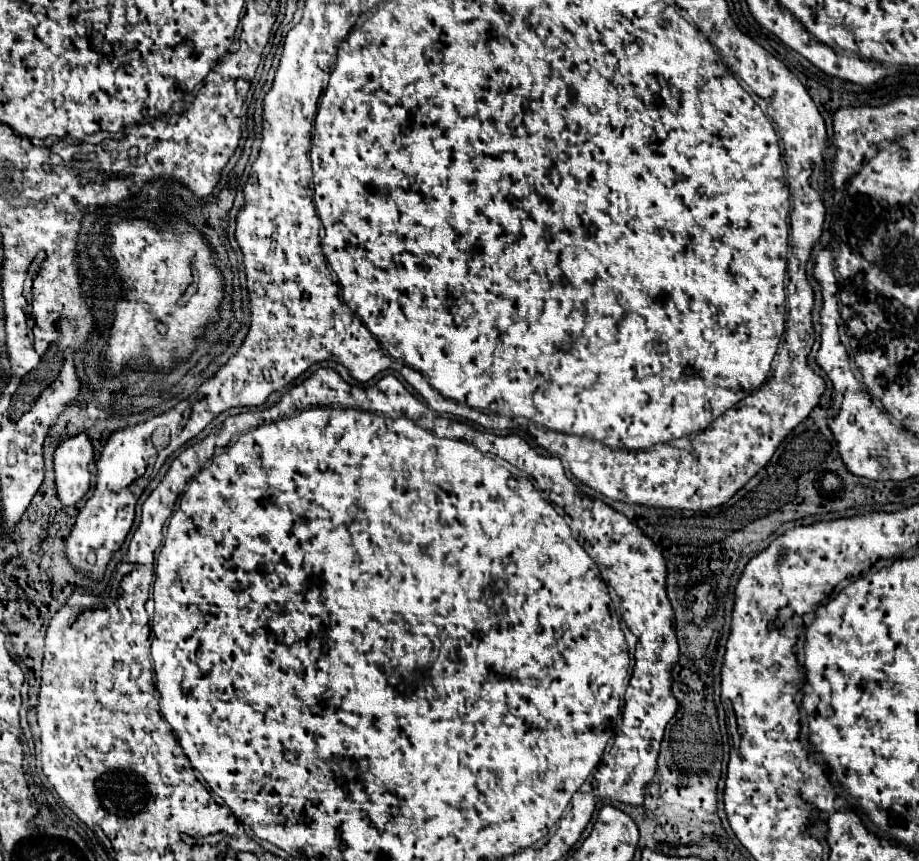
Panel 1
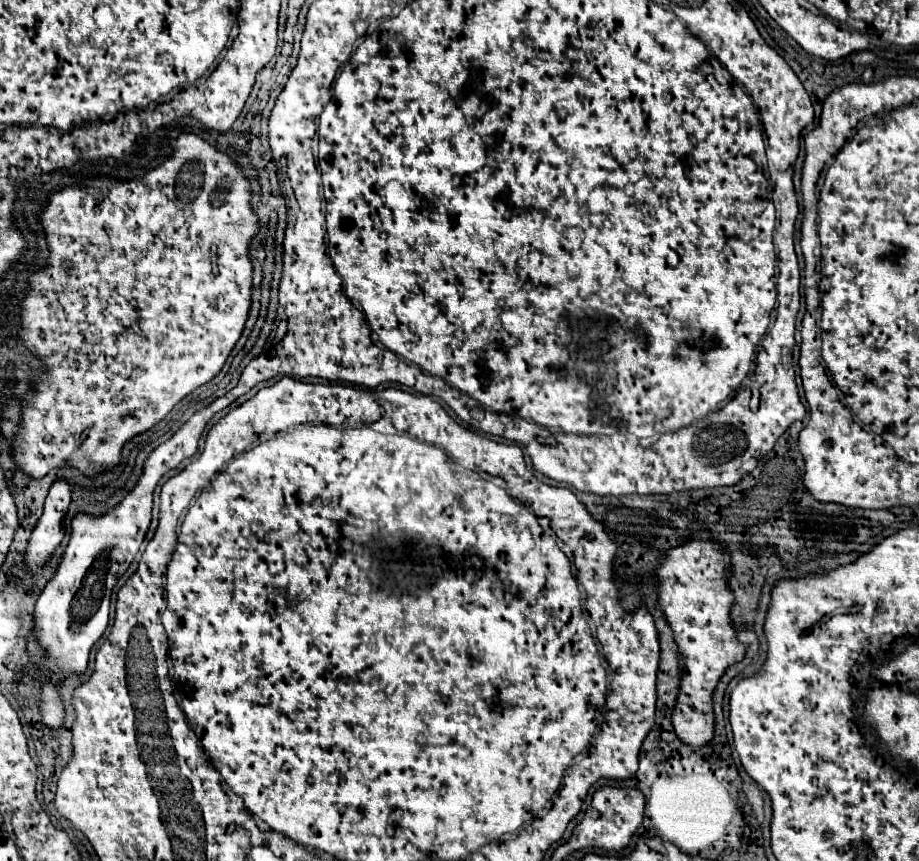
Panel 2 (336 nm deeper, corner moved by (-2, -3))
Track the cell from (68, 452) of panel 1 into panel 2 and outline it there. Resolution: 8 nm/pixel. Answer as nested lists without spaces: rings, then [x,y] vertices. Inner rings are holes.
[[[59,478],[53,482],[49,488],[47,500],[45,500],[45,510],[41,520],[37,522],[27,552],[25,552],[25,562],[29,568],[35,572],[39,566],[43,566],[53,554],[55,548],[61,544],[65,538],[65,526],[63,520],[67,516],[67,508],[71,502],[71,486],[65,478]]]

